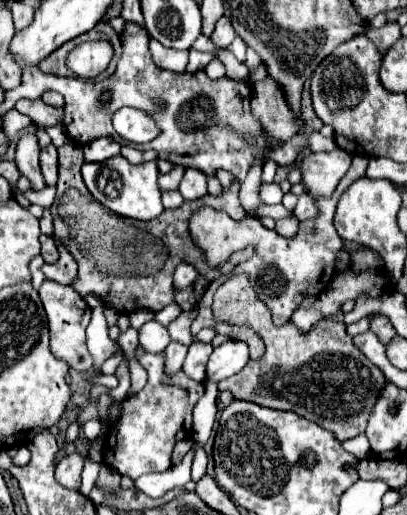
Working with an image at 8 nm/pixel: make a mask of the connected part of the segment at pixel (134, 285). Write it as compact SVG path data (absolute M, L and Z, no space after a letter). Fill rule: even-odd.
M64 144L58 148L58 194L50 206L54 220L52 238L60 240L74 256L78 274L70 286L82 298L86 294L94 294L118 314L132 314L134 310L158 312L172 304L172 274L180 262L192 264L200 276L212 282L210 268L204 260L200 260L200 252L196 252L196 246L188 236L188 216L200 206L222 206L222 210L234 220L242 220L246 212L238 202L238 178L234 178L232 186L224 188L220 196L206 194L198 200L184 202L180 208L164 210L154 220L140 222L122 218L98 204L80 176L82 164L84 156L80 152L80 144Z

